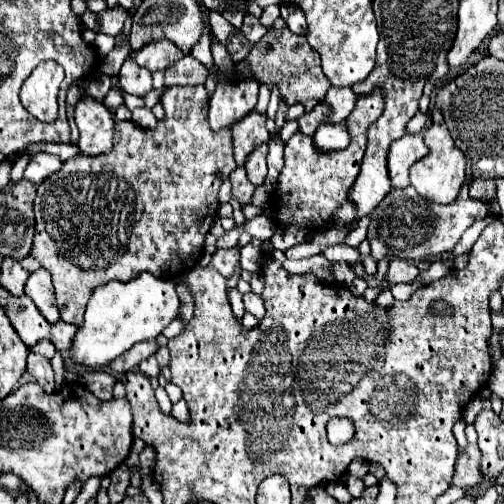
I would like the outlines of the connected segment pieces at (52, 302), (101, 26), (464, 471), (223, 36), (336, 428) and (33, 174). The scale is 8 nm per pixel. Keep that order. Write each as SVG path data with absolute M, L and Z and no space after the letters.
M40 267L34 273L30 273L24 293L36 303L36 307L46 317L46 321L56 323L60 319L56 299L54 299L54 287L52 287L52 281L50 281L50 273L46 269Z
M112 7L104 13L93 13L86 10L82 19L84 19L84 25L89 29L94 30L96 33L104 33L106 35L118 35L124 27L124 21L128 17L128 11L124 11L124 7Z
M468 445L466 451L458 455L452 485L458 485L458 487L476 485L482 481L482 477L484 477L484 473L480 471L480 449Z
M212 11L212 15L210 15L210 25L212 25L212 33L218 37L218 41L228 45L234 27L220 13L216 13L216 11Z
M332 417L327 425L327 437L330 443L342 445L354 437L354 423L348 417Z
M34 153L30 157L30 163L24 171L24 179L32 181L32 183L40 183L42 179L50 177L52 173L56 173L60 169L62 161L56 157L56 155L50 155L50 153Z

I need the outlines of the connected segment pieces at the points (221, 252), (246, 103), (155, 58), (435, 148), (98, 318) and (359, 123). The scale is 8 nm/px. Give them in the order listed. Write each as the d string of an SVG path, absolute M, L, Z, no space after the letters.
M234 247L234 249L218 249L218 251L212 255L208 267L212 267L212 269L216 269L218 273L226 275L226 279L228 279L228 277L232 275L232 269L234 269L234 265L238 263L238 259L240 259L238 247Z
M244 79L244 83L216 83L214 95L210 97L208 121L210 127L222 129L232 127L238 119L250 113L258 101L258 81Z
M162 39L162 41L152 41L142 49L134 51L134 61L150 71L162 71L172 63L176 63L182 55L184 53L172 41Z
M432 125L430 129L424 131L424 143L428 145L430 153L416 161L410 167L410 183L412 187L426 199L434 203L452 203L456 201L460 187L464 183L464 169L466 169L466 159L464 153L454 145L448 129L444 125Z
M140 273L128 283L112 281L94 289L86 315L84 325L78 329L70 357L76 363L84 363L92 369L100 369L108 365L112 359L126 353L134 343L156 339L162 329L178 315L180 299L176 293L176 285L168 279L154 277L152 273Z
M374 87L368 95L358 95L354 111L346 117L346 129L350 133L350 145L340 151L320 151L314 139L306 133L294 133L284 149L284 167L278 175L278 185L272 197L272 217L276 225L298 225L306 229L318 229L332 221L336 209L348 201L348 187L360 173L360 163L366 151L366 131L384 111L384 95L380 87Z

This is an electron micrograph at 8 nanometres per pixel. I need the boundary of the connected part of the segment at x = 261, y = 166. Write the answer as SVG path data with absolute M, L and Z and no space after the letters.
M266 145L256 147L256 151L252 151L252 155L248 155L248 163L244 165L246 173L248 173L248 179L254 185L264 183L264 177L266 177L266 153L268 153Z

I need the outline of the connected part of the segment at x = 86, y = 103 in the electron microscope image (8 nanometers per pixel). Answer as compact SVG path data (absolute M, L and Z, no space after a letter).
M84 95L74 109L76 125L80 129L80 151L84 155L102 155L112 149L114 117L102 101Z

